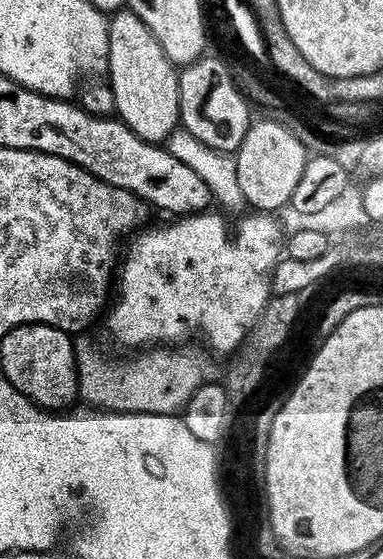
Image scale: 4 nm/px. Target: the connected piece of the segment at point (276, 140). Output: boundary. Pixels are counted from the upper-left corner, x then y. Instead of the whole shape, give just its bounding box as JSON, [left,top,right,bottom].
[234,119,307,214]

